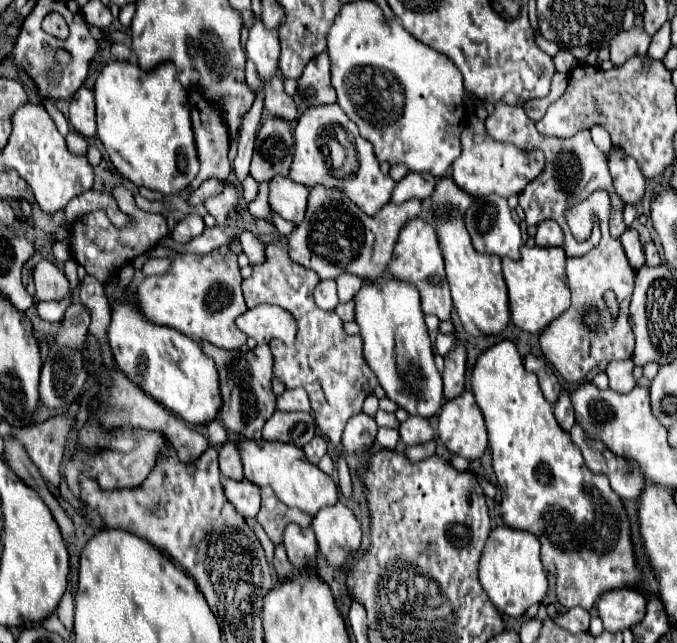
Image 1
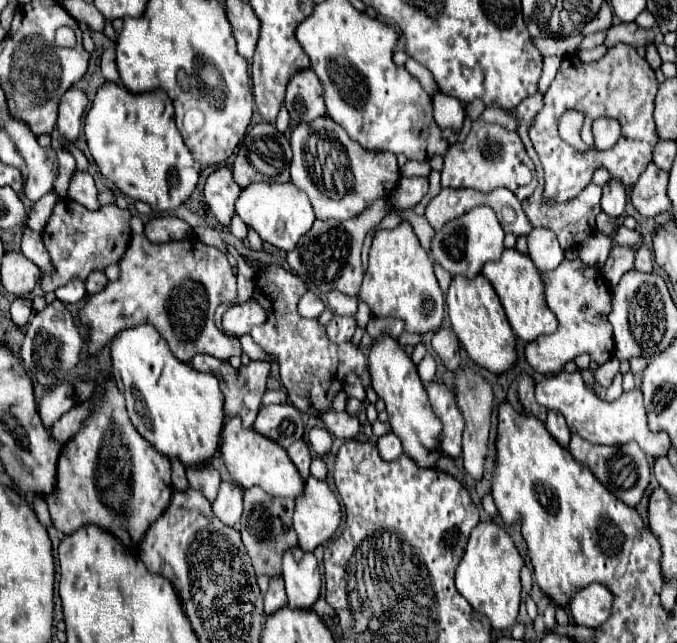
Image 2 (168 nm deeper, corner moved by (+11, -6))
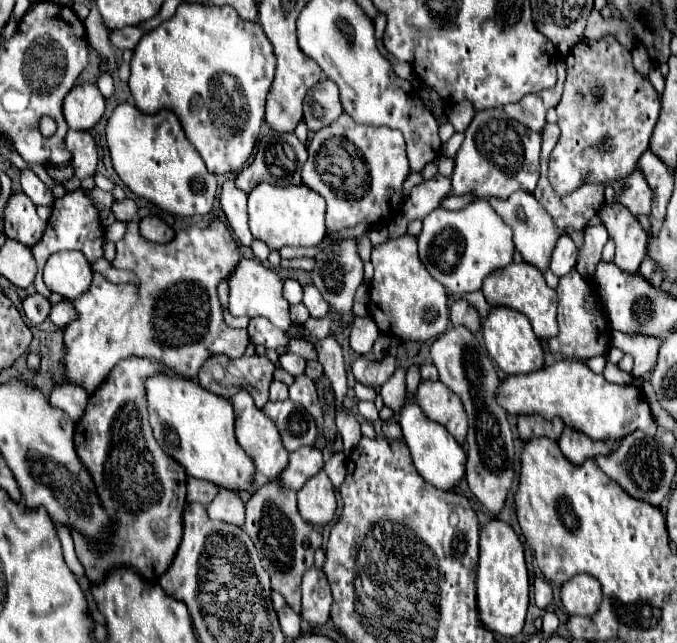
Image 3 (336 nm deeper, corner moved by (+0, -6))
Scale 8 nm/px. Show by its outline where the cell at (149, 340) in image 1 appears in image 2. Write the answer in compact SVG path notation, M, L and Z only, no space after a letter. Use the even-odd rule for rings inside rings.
M141 324L117 334L111 342L111 358L113 358L113 378L117 382L119 392L127 400L127 412L137 428L137 432L151 442L151 446L165 454L167 458L177 458L185 466L209 466L215 452L221 448L221 432L225 426L223 412L223 394L219 388L219 380L211 374L201 374L193 370L191 364L183 364L173 354L169 354L167 342L157 336L155 328L149 324Z

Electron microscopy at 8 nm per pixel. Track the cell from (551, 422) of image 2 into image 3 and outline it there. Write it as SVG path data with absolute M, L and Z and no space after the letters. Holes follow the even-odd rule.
M566 426L558 438L558 446L570 462L580 464L586 458L594 458L598 454L610 454L618 446L618 442L592 442L586 434Z

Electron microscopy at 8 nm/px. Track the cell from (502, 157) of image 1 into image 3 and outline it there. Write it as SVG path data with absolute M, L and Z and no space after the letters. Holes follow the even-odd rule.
M492 108L492 110L482 110L476 112L476 118L470 122L468 130L466 130L466 140L460 146L454 162L454 174L452 174L452 192L454 194L470 194L474 192L476 196L482 198L508 198L510 194L524 190L524 192L534 192L538 178L540 178L540 134L528 130L526 126L522 126L520 122L508 118L500 108Z

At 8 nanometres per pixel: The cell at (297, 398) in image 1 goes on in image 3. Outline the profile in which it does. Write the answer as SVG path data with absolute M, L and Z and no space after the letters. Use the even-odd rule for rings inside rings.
M274 380L270 386L270 400L288 400L288 386Z

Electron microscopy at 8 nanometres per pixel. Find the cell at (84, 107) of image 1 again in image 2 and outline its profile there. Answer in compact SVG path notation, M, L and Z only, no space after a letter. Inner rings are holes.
M69 88L59 102L59 118L57 118L57 130L61 132L61 136L67 142L75 142L79 132L81 132L81 124L83 124L83 116L87 110L87 94L81 88Z

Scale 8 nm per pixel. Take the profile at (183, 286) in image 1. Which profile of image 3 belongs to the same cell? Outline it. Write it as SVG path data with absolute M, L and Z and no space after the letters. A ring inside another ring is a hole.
M214 220L208 228L188 228L178 232L176 238L168 244L154 244L140 234L140 228L136 224L138 222L130 222L126 236L116 244L118 252L112 264L114 268L132 270L140 280L138 286L110 284L104 276L96 272L90 288L74 300L78 316L72 320L72 324L68 324L68 330L64 332L66 376L70 382L86 388L88 394L92 394L92 390L96 390L96 386L100 386L100 382L108 378L110 370L120 360L130 356L156 358L174 374L184 378L196 378L202 364L212 354L226 354L228 358L240 358L244 356L244 350L250 344L246 330L236 330L226 326L222 316L222 306L216 294L218 282L226 278L232 266L240 260L238 246L232 234L228 232L228 228L220 220Z

